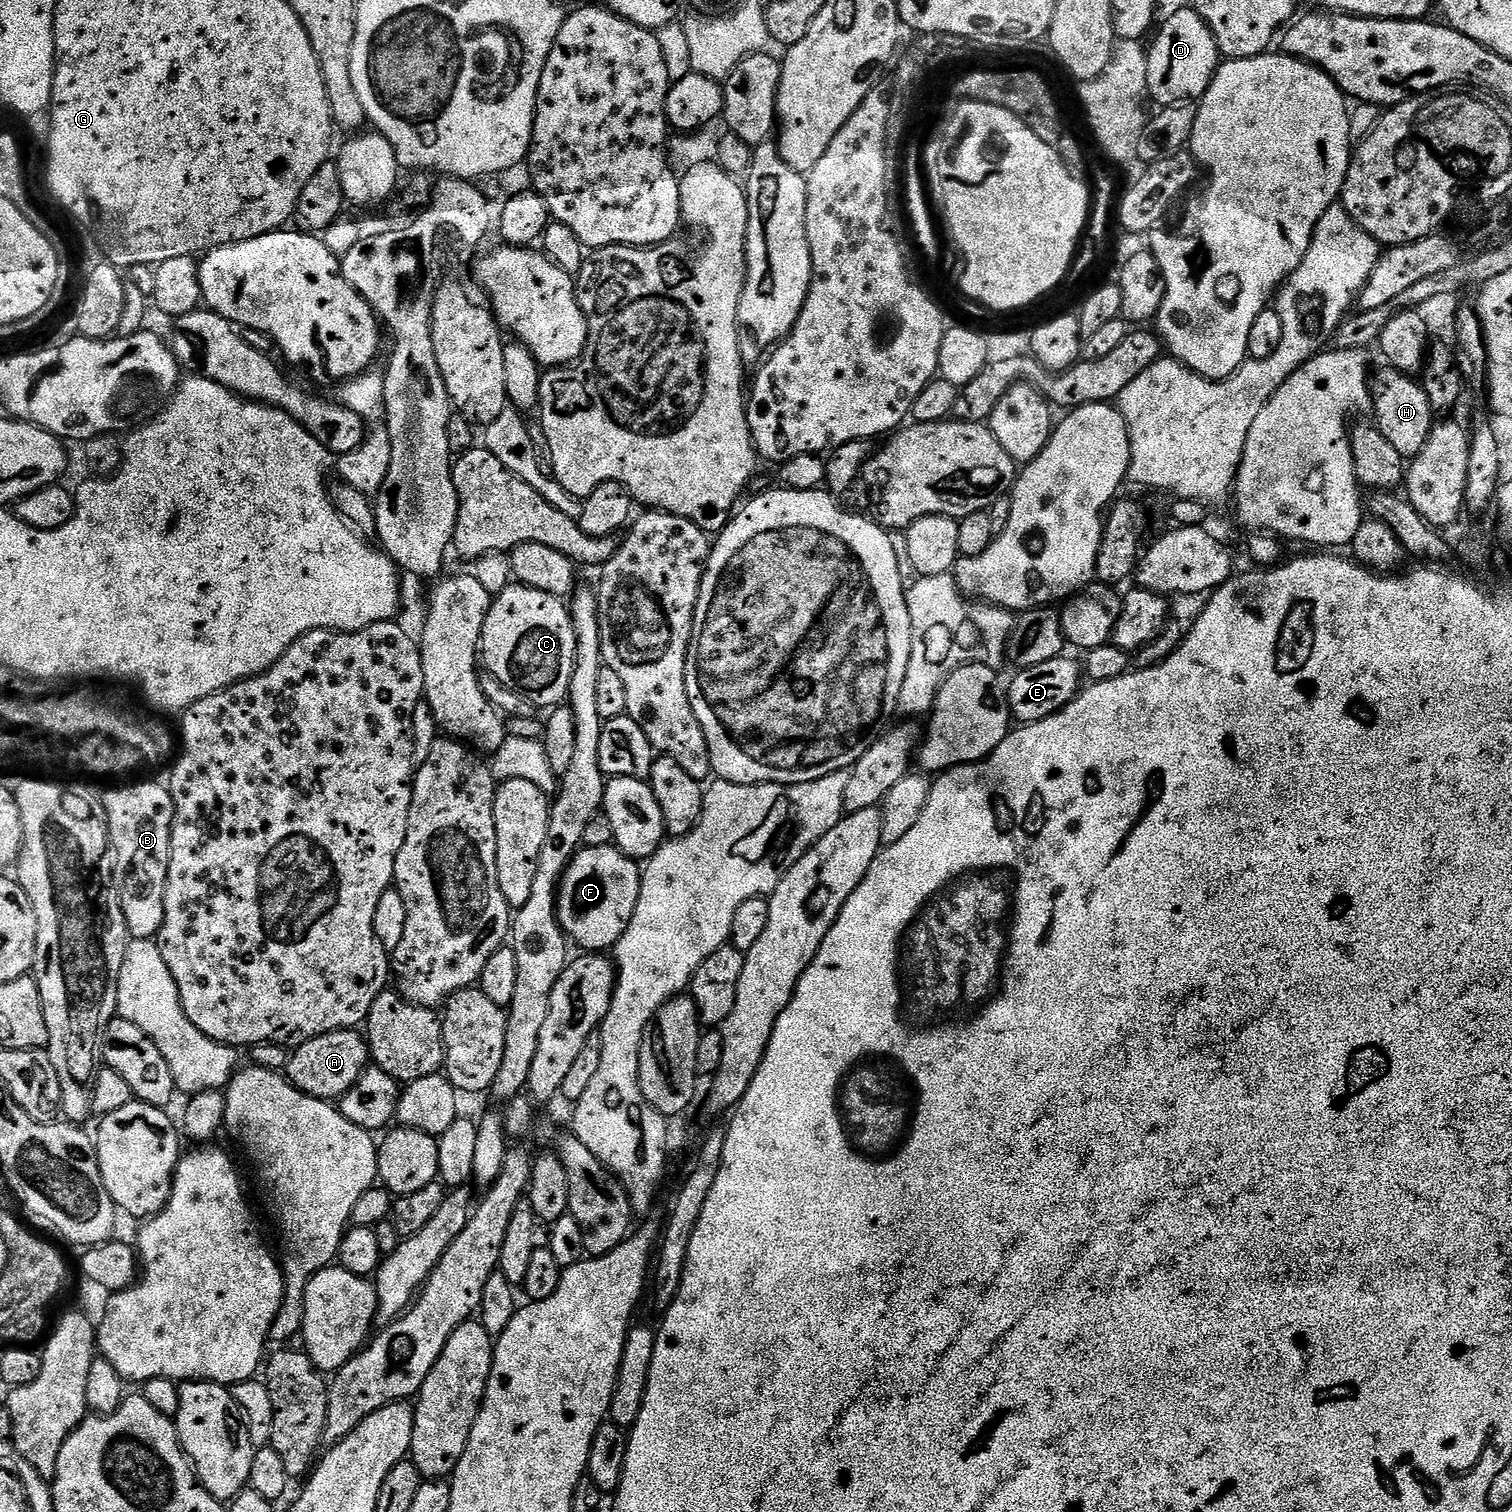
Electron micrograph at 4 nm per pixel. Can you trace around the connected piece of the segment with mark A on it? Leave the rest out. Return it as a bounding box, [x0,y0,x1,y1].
[286,1031,369,1102]

